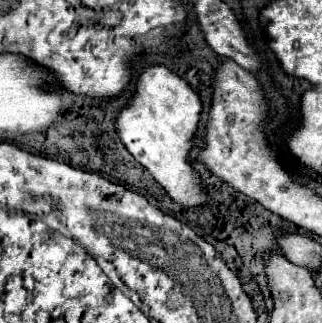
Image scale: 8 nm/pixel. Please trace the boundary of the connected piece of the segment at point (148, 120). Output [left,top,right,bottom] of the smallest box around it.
[115,64,209,206]

